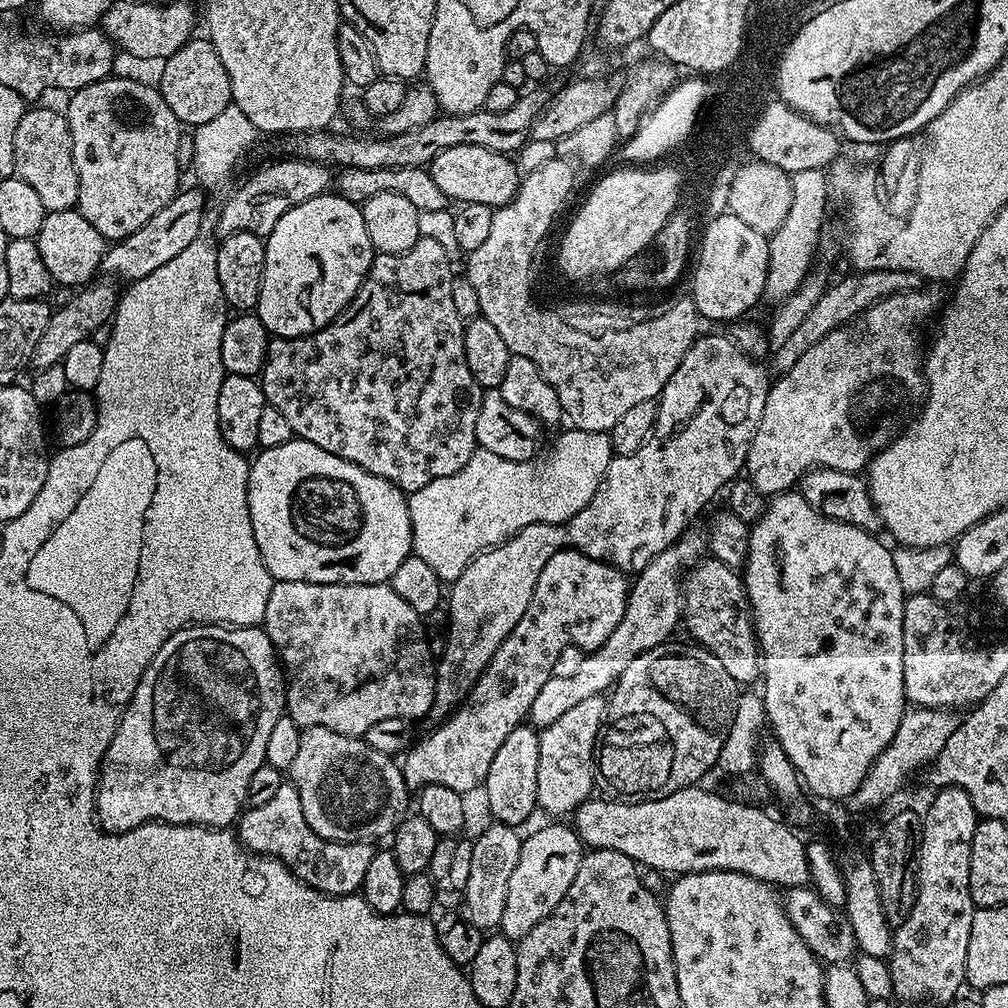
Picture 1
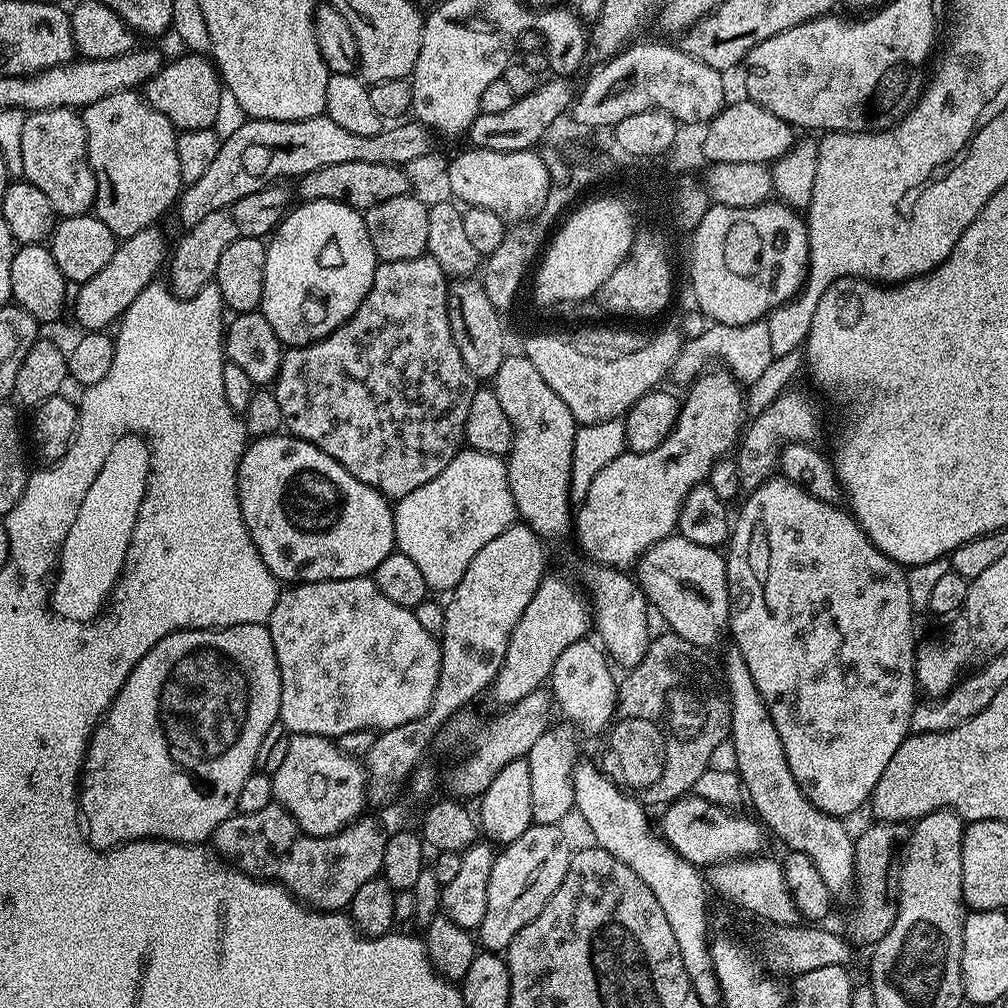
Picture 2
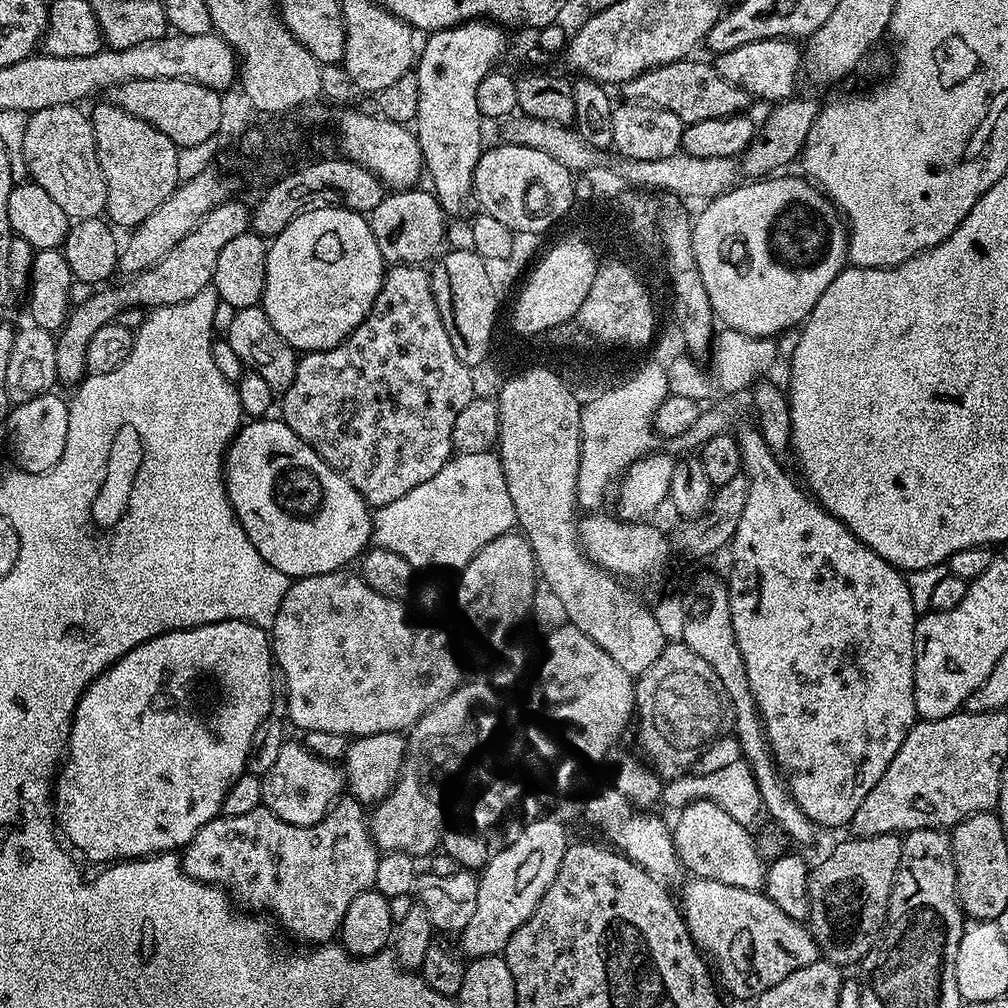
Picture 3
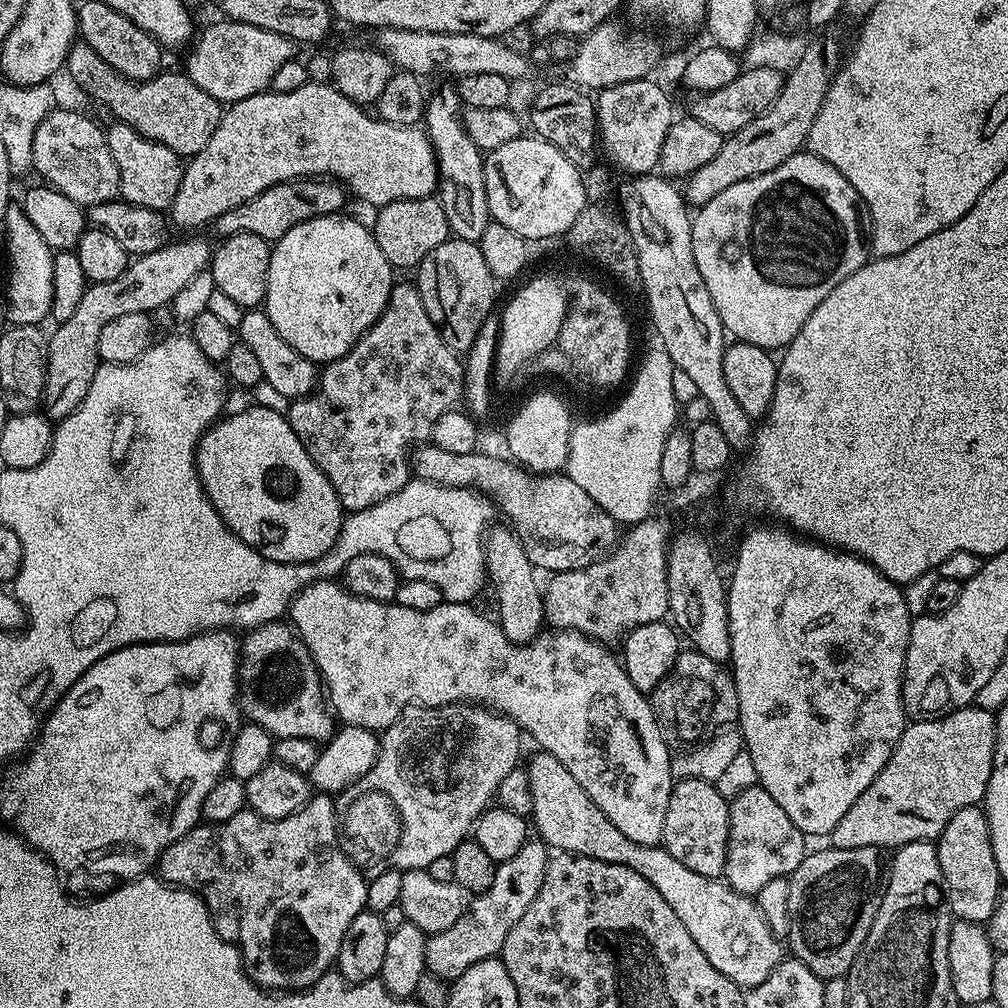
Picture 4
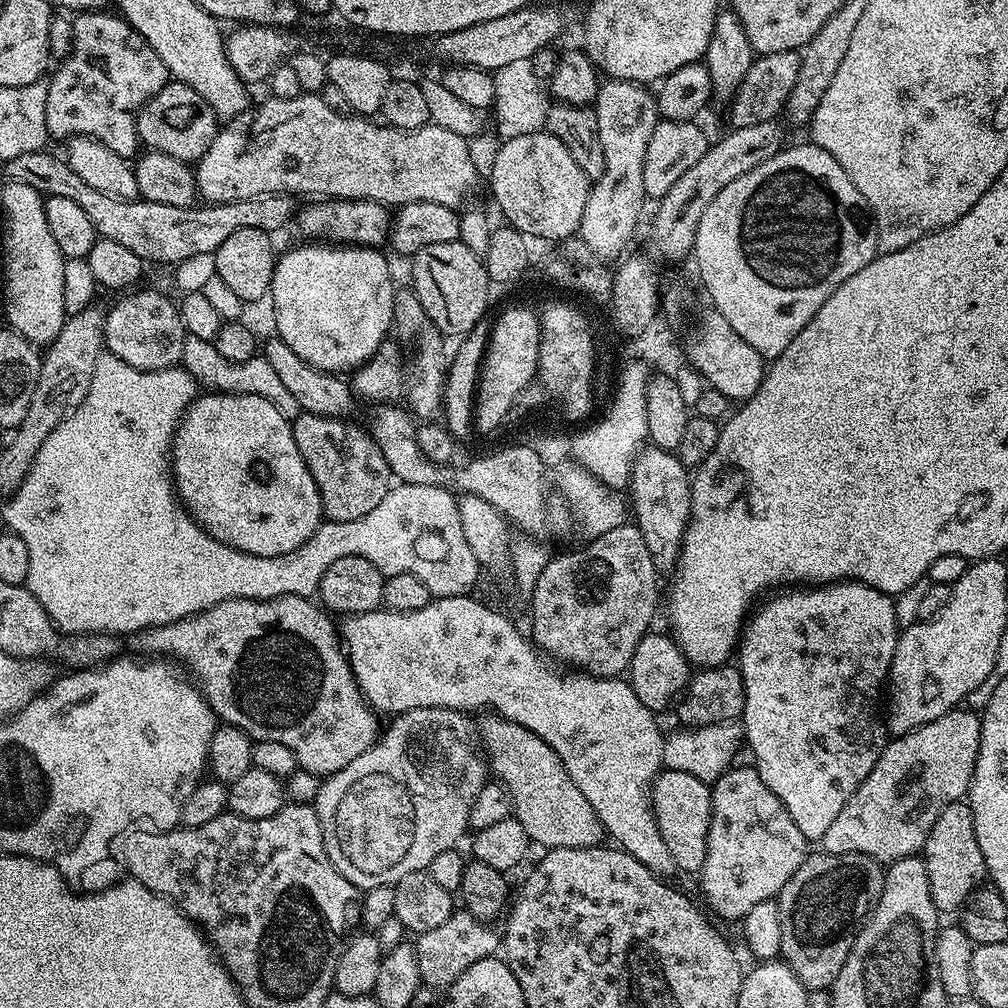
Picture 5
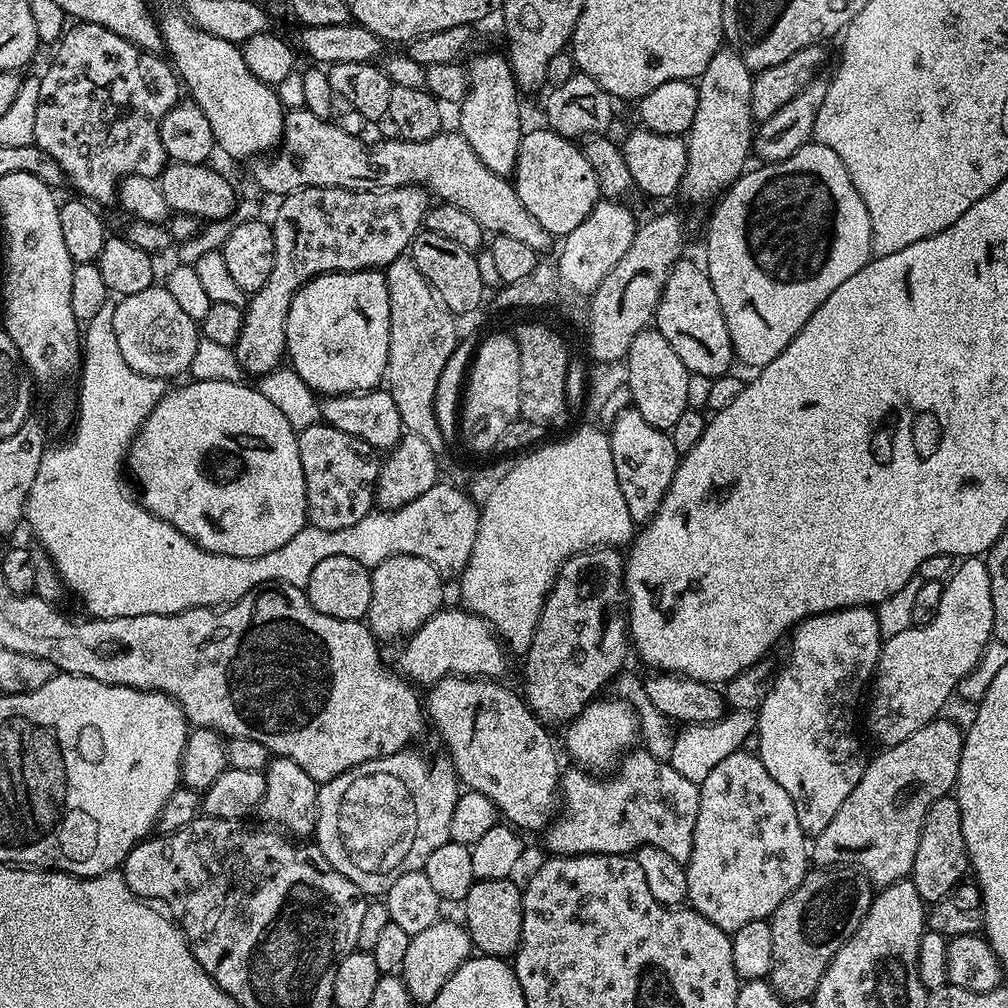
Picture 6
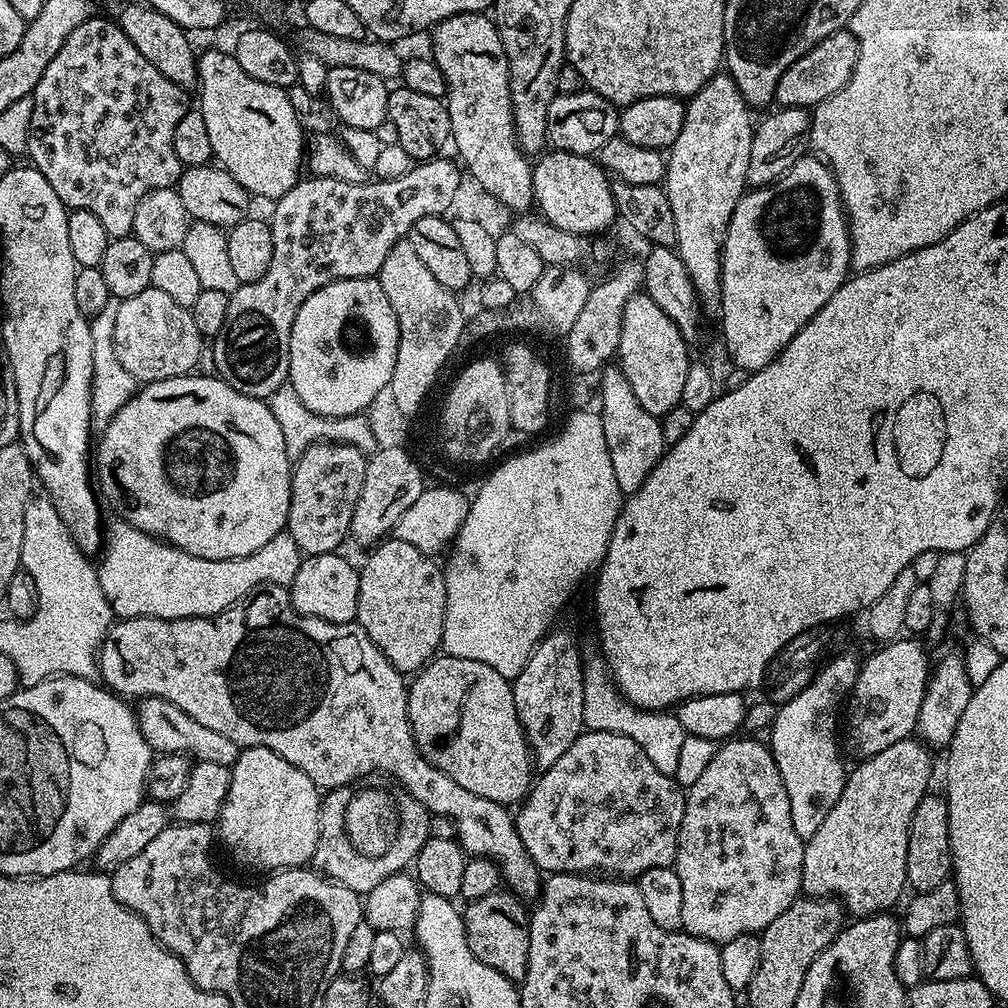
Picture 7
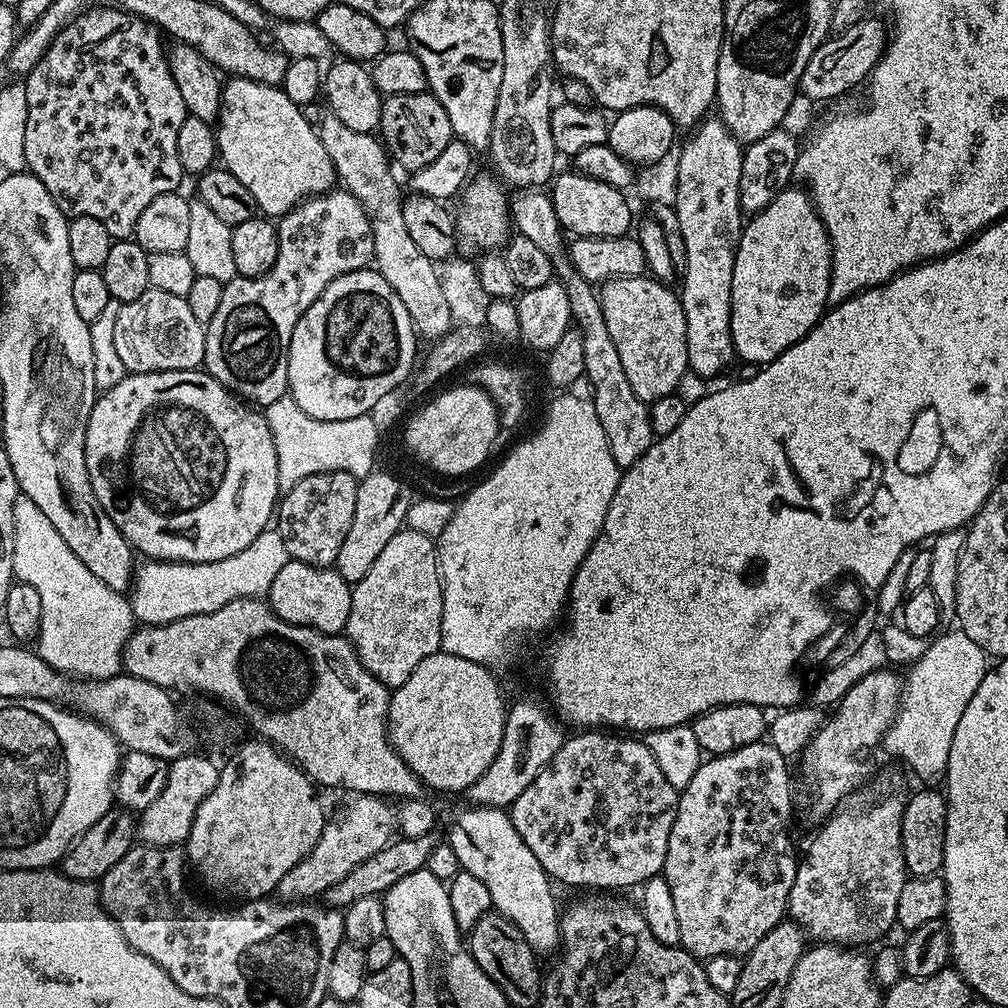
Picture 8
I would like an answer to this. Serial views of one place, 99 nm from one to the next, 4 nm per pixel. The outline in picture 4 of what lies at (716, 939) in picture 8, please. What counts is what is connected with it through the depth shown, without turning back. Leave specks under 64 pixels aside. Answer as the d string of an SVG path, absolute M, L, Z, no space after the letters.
M759 786L744 788L736 797L731 797L728 813L730 814L730 830L728 831L728 857L724 863L723 879L728 887L740 892L743 896L755 897L757 892L766 886L766 882L774 882L774 878L787 878L802 861L806 855L806 837L804 833L790 822L786 810L766 794L766 790Z

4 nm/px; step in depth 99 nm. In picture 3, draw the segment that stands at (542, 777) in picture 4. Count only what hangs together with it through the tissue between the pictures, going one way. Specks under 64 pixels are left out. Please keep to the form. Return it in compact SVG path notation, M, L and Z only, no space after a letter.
M688 878L680 900L678 896L678 908L693 945L716 963L725 990L740 1000L755 1001L770 986L778 986L782 978L790 978L794 970L815 964L818 959L816 943L807 927L782 914L763 891Z

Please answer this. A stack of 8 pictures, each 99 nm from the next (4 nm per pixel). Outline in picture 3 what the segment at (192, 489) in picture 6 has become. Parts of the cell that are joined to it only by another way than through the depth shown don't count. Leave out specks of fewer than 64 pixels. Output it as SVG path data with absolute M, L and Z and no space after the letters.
M249 419L237 432L231 444L228 445L228 452L224 455L224 487L228 489L228 501L232 504L236 521L242 526L242 530L246 530L254 550L258 550L258 554L262 554L262 558L266 558L266 562L270 562L274 570L282 570L282 574L286 574L289 578L330 574L347 569L349 567L347 564L352 559L353 563L369 547L372 538L372 512L367 502L358 494L358 490L354 490L354 486L350 486L350 482L342 478L342 474L338 474L322 458L318 458L318 454L310 450L310 446L306 446L306 442L302 442L302 438L298 438L298 434L294 434L294 430L290 430L290 426L286 426L283 419L272 419Z

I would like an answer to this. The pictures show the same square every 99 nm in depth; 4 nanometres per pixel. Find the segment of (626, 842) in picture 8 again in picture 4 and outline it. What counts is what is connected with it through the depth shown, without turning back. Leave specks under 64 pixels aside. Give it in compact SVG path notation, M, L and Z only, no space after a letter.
M676 780L672 785L670 802L666 806L666 826L662 847L682 866L690 866L694 874L702 874L713 878L724 871L724 863L728 857L728 831L730 830L729 801L724 800L717 785L711 780Z

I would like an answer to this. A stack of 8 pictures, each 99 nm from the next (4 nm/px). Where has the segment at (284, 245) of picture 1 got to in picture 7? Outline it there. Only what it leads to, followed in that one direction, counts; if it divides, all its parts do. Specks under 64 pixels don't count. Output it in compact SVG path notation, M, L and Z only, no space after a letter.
M354 278L353 280L336 280L333 284L322 286L298 310L294 318L294 326L290 330L290 362L288 363L287 383L292 385L292 389L302 398L302 402L314 414L319 416L355 416L368 410L375 396L383 388L389 387L391 375L394 374L395 359L398 356L399 328L398 318L395 317L394 309L390 306L390 301L386 298L385 291L376 278Z

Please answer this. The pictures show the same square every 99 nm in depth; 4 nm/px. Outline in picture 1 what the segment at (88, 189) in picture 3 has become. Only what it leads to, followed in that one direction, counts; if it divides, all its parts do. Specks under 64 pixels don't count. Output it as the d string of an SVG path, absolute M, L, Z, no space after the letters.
M32 106L27 109L22 118L22 122L18 122L18 131L14 134L14 166L16 167L16 175L22 182L27 182L42 201L45 212L57 212L58 210L66 210L67 208L76 208L76 199L78 198L78 170L74 170L74 154L72 153L72 139L70 138L70 126L68 125L67 115L63 111L55 112L52 108L36 108L40 106Z

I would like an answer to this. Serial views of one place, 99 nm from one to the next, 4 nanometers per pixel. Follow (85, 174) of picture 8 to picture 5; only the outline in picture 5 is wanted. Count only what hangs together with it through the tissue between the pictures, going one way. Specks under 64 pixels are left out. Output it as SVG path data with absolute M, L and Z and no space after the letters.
M97 10L71 17L72 49L48 80L46 126L49 137L57 136L61 142L74 136L91 136L114 154L132 158L137 155L136 148L141 147L136 114L162 86L169 84L170 77L166 62L158 58L146 38L134 31L123 16L109 12Z

